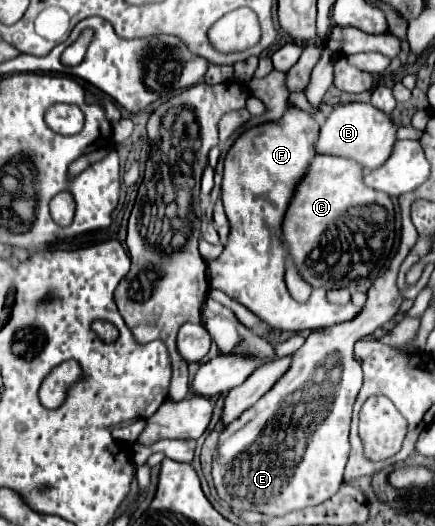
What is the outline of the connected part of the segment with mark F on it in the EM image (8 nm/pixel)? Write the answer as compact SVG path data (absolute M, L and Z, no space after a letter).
M289 108L279 122L267 122L243 132L225 156L221 198L231 232L221 256L207 265L207 279L210 289L225 292L273 330L317 330L353 320L361 312L361 308L353 304L331 304L323 288L315 288L313 296L301 304L291 298L283 280L289 260L289 250L283 244L283 218L299 182L305 178L317 154L317 134L319 124L311 114Z

